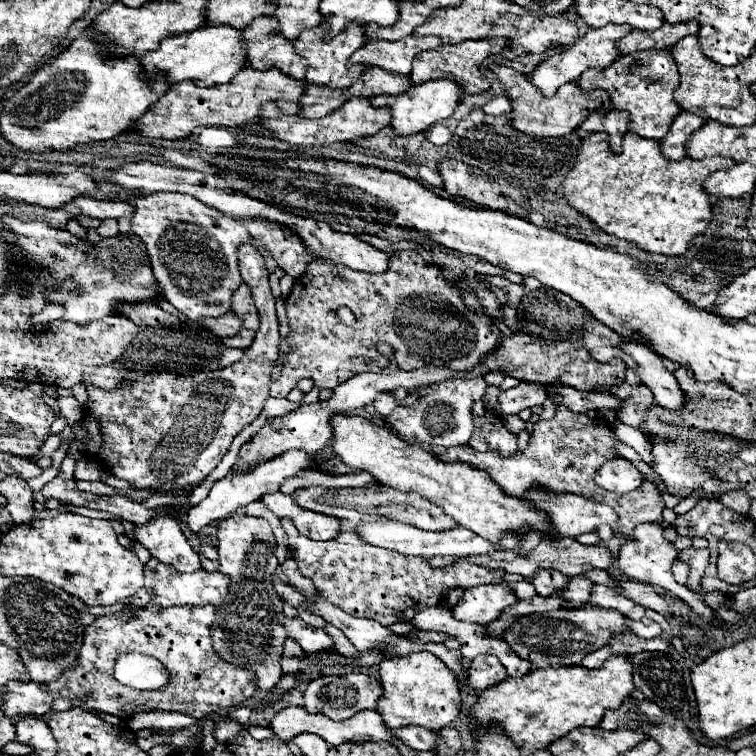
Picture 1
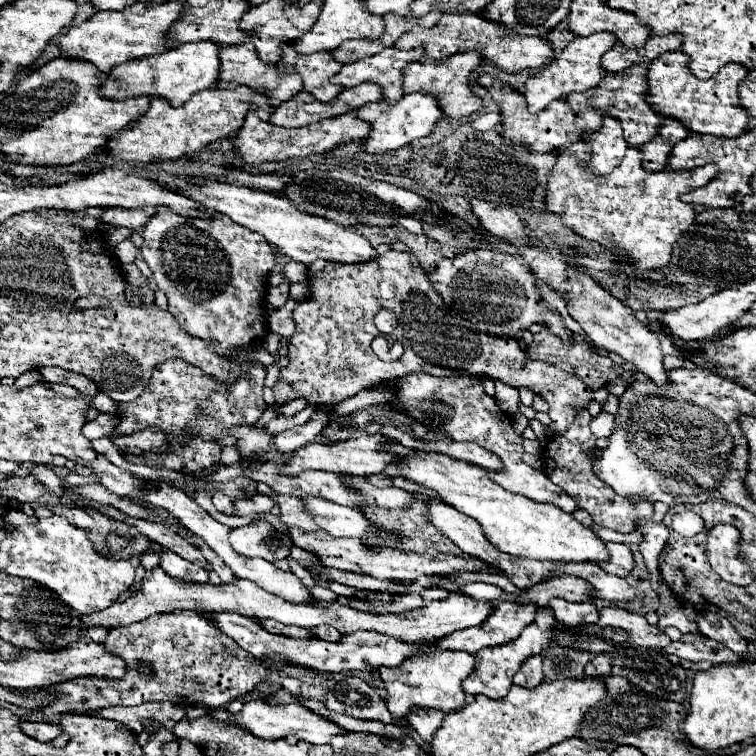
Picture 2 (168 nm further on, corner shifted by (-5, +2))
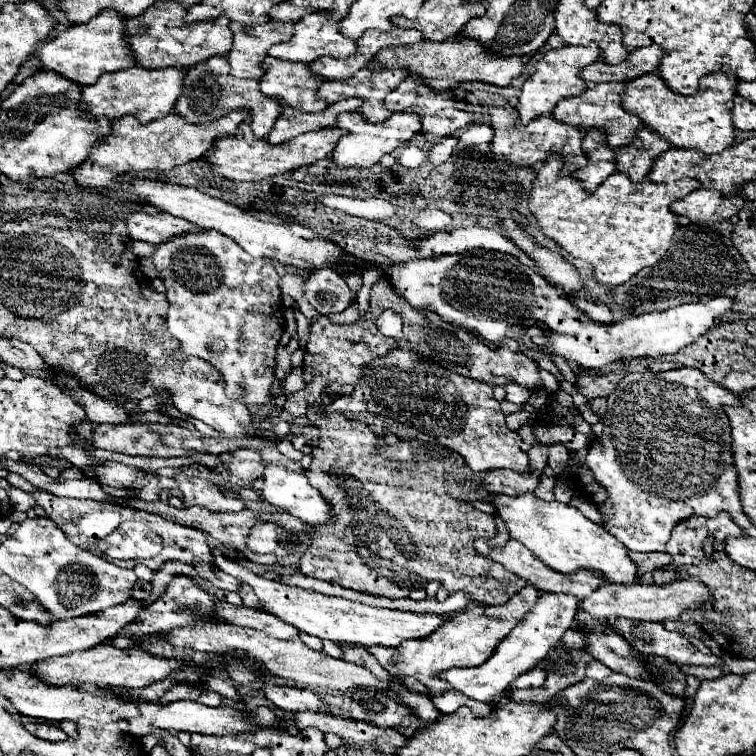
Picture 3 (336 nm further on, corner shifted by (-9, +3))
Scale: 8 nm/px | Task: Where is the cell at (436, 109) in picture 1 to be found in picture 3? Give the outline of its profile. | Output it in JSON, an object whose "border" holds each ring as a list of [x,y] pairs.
{"border":[[[395,111],[389,119],[381,123],[371,123],[365,119],[363,113],[341,113],[335,121],[335,127],[347,129],[351,135],[343,135],[339,145],[333,151],[333,159],[341,167],[373,167],[383,155],[395,151],[399,145],[409,143],[421,131],[421,117],[415,111]]]}

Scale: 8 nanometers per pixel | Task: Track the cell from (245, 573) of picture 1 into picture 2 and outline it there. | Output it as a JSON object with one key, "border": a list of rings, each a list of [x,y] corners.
{"border":[[[257,520],[257,522],[251,522],[249,526],[231,530],[229,542],[239,554],[249,558],[259,556],[265,560],[275,560],[275,548],[291,546],[289,536],[281,534],[265,520]]]}

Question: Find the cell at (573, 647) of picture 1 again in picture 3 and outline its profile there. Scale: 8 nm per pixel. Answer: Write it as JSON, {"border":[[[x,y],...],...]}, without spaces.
{"border":[[[615,619],[615,631],[639,653],[659,655],[675,661],[677,665],[723,665],[723,659],[717,655],[705,655],[697,651],[685,637],[679,633],[665,631],[661,623],[651,621],[627,621]]]}

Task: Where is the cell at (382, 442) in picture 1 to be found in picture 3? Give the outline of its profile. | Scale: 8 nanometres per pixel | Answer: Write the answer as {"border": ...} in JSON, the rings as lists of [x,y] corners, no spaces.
{"border":[[[485,493],[485,501],[495,507],[495,513],[503,519],[509,537],[523,543],[547,567],[559,573],[573,573],[579,567],[595,569],[603,573],[611,583],[637,581],[637,565],[629,559],[627,547],[607,529],[589,521],[579,509],[559,501],[543,501],[533,493],[523,493],[517,497],[507,497],[503,493]]]}

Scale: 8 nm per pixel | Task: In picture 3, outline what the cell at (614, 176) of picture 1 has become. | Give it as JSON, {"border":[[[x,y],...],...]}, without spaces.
{"border":[[[549,157],[545,167],[537,171],[529,205],[531,205],[531,213],[537,217],[547,237],[555,239],[573,257],[591,263],[599,283],[607,287],[615,287],[635,277],[641,269],[653,267],[657,261],[665,257],[673,241],[673,235],[679,227],[679,215],[671,213],[669,209],[673,201],[675,195],[669,191],[665,183],[653,183],[649,179],[643,183],[635,183],[627,173],[621,171],[609,175],[607,181],[595,193],[587,193],[579,179],[575,179],[573,175],[563,175],[563,157]]]}

